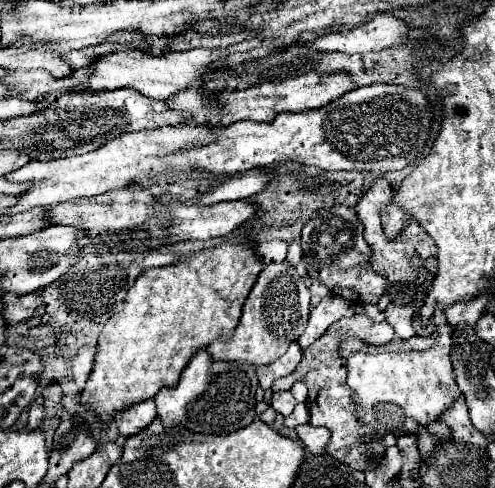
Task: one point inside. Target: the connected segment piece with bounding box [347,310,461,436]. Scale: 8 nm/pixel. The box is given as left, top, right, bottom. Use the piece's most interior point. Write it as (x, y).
(394, 392)

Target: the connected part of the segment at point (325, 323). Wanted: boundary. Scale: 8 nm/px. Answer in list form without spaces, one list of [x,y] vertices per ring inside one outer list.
[[[325,296],[309,314],[309,322],[305,332],[299,336],[299,346],[307,348],[311,342],[315,342],[323,330],[327,330],[333,322],[337,322],[343,316],[353,316],[355,314],[355,304],[341,298],[341,296]]]

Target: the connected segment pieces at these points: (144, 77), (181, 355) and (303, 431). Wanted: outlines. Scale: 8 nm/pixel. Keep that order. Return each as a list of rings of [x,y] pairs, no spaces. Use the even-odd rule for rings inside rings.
[[[249,38],[245,42],[227,46],[227,48],[197,48],[197,50],[187,50],[187,52],[171,52],[167,56],[143,56],[143,58],[135,58],[131,52],[125,50],[115,50],[109,54],[99,56],[89,68],[91,74],[87,76],[85,82],[81,82],[81,88],[85,88],[91,94],[97,92],[109,92],[109,90],[117,90],[117,88],[133,88],[139,94],[145,94],[149,98],[157,98],[157,100],[165,100],[171,94],[175,94],[177,90],[185,90],[191,82],[195,80],[207,80],[209,78],[209,68],[205,68],[207,64],[213,64],[219,58],[225,58],[233,52],[245,52],[245,50],[253,50],[257,48],[257,38]]]
[[[239,234],[237,238],[215,248],[183,254],[175,264],[145,270],[129,288],[123,300],[123,310],[119,314],[113,314],[99,334],[95,364],[81,392],[81,402],[91,404],[99,418],[103,422],[109,422],[119,410],[153,398],[161,386],[175,386],[181,370],[185,368],[185,362],[189,362],[189,358],[193,356],[193,350],[199,350],[201,346],[207,346],[207,342],[213,342],[217,338],[231,336],[239,322],[243,302],[263,266],[263,260],[255,254],[255,246],[249,244],[249,238],[245,234]]]
[[[311,424],[297,426],[295,430],[297,430],[299,440],[305,444],[305,448],[311,454],[323,454],[325,444],[329,442],[329,430],[321,428],[321,426],[311,426]]]

